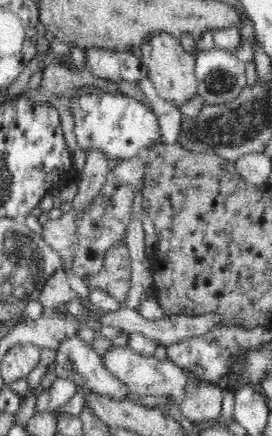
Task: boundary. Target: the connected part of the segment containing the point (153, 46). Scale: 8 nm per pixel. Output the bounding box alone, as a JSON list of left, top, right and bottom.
[140,32,199,107]

